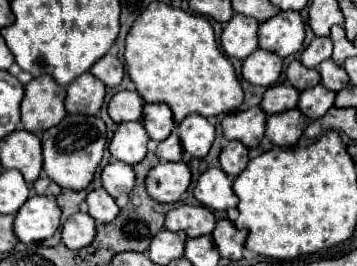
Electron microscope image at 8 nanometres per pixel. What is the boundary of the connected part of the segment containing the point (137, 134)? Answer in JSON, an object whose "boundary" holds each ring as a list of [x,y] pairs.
{"boundary":[[[141,122],[121,124],[115,130],[113,140],[109,142],[111,158],[133,166],[147,156],[147,142],[149,142],[149,136]]]}

